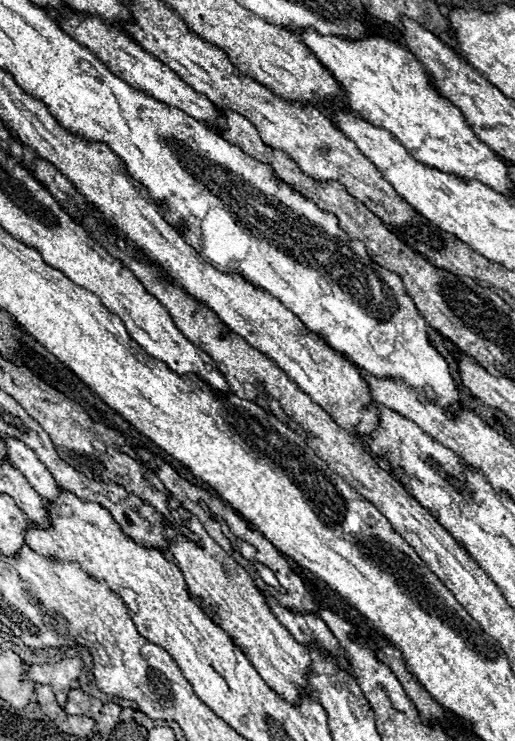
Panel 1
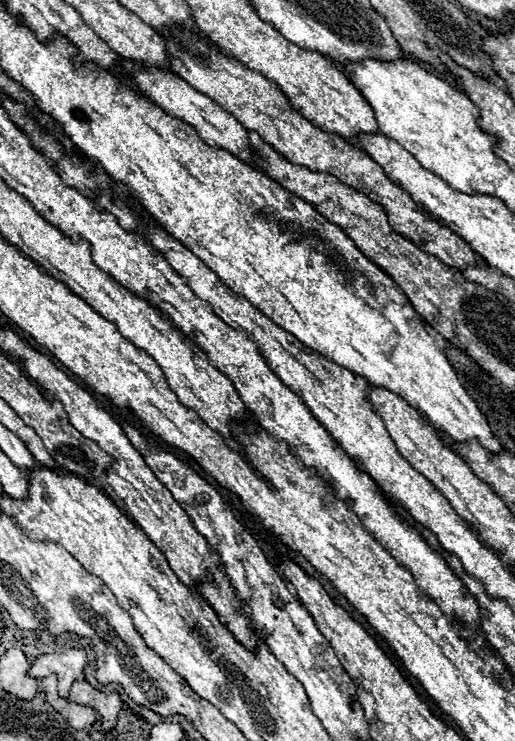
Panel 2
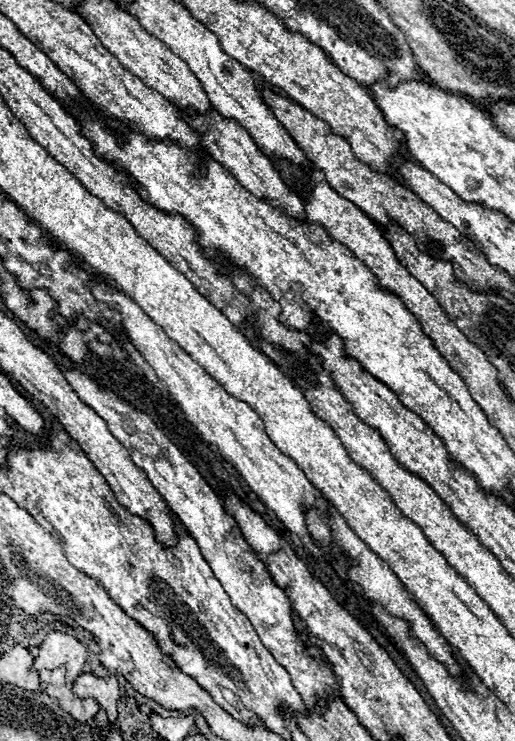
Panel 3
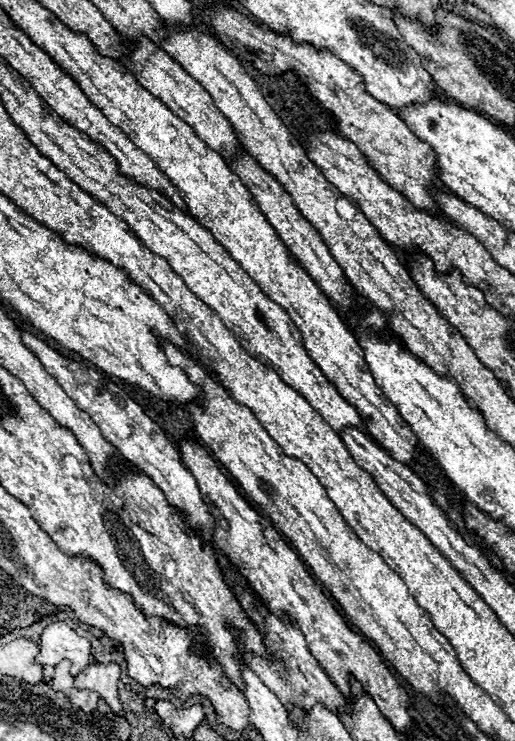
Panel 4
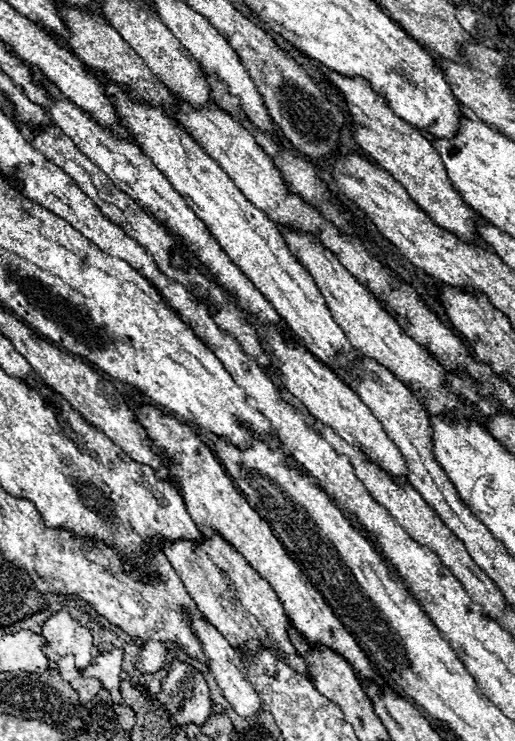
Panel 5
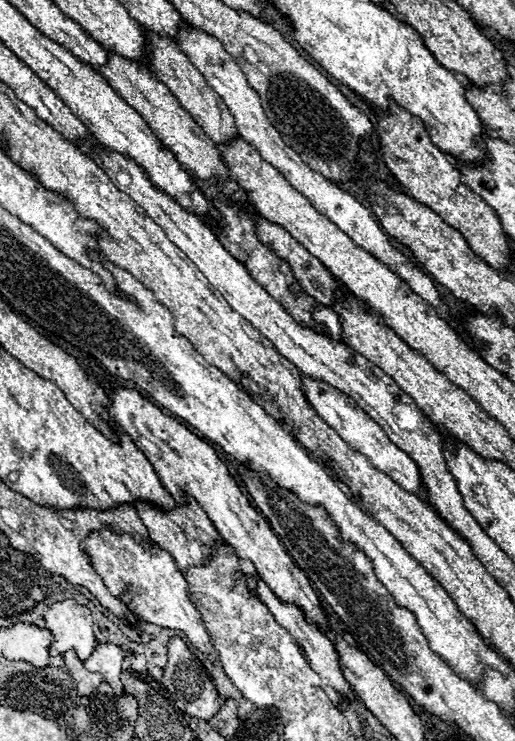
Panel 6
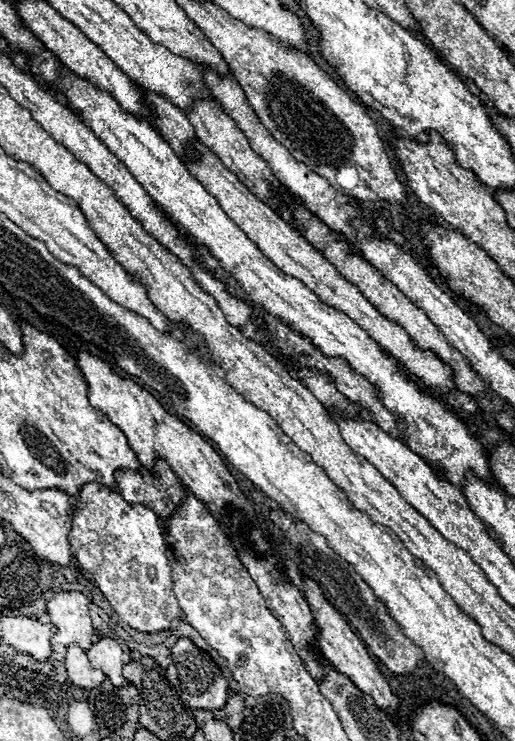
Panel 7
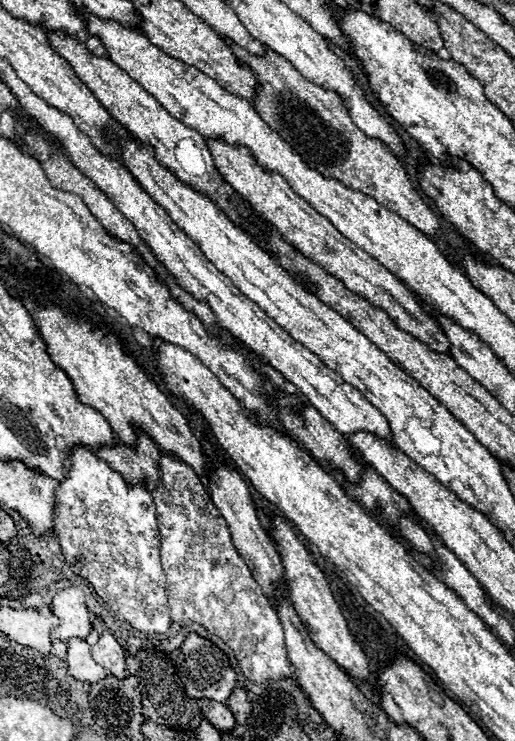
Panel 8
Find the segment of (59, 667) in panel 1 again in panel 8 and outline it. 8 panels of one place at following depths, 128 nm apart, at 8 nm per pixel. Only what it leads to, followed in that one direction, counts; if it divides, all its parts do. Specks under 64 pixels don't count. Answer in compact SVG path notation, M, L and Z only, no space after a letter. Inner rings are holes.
M78 586L60 590L52 600L52 614L60 620L56 628L56 638L68 642L72 638L82 638L92 632L90 612L86 608L86 594Z

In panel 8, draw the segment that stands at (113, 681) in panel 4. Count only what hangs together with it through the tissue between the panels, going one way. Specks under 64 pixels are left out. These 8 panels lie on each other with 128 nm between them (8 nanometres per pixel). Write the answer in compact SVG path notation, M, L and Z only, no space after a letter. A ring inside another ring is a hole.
M104 632L100 636L100 640L90 648L90 654L100 666L108 668L108 672L116 678L126 676L126 650L116 642L116 638L110 632Z

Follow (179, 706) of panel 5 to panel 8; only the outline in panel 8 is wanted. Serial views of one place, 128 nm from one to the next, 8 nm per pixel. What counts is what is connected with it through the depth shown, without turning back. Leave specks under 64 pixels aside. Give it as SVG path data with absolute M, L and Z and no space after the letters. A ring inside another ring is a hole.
M188 634L188 638L182 642L174 668L176 668L178 678L184 682L184 692L196 700L208 698L208 700L216 700L216 702L226 702L238 684L236 672L230 666L228 656L218 646L200 638L198 634Z

